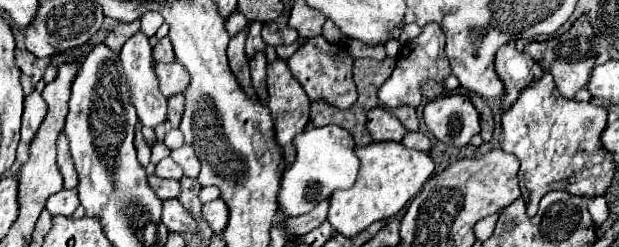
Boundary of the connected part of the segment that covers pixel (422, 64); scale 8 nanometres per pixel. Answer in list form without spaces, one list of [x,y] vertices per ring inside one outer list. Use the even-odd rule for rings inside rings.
[[[427,23],[421,29],[419,37],[407,41],[401,47],[401,51],[397,55],[397,67],[395,67],[395,71],[379,87],[379,101],[385,107],[401,107],[401,105],[417,107],[421,103],[421,93],[423,93],[421,87],[423,87],[423,83],[427,83],[427,79],[443,83],[451,75],[449,59],[447,59],[443,47],[445,47],[445,37],[441,37],[441,27],[437,23]]]

